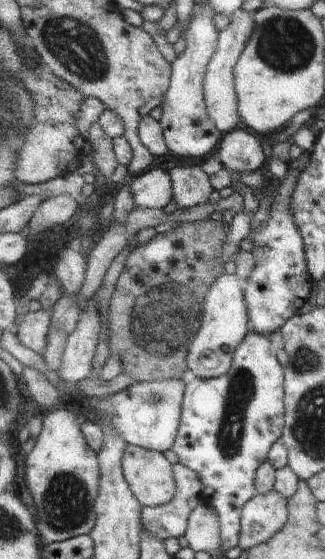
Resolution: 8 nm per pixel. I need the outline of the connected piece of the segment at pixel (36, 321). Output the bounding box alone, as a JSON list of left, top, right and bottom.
[17,303,55,356]

